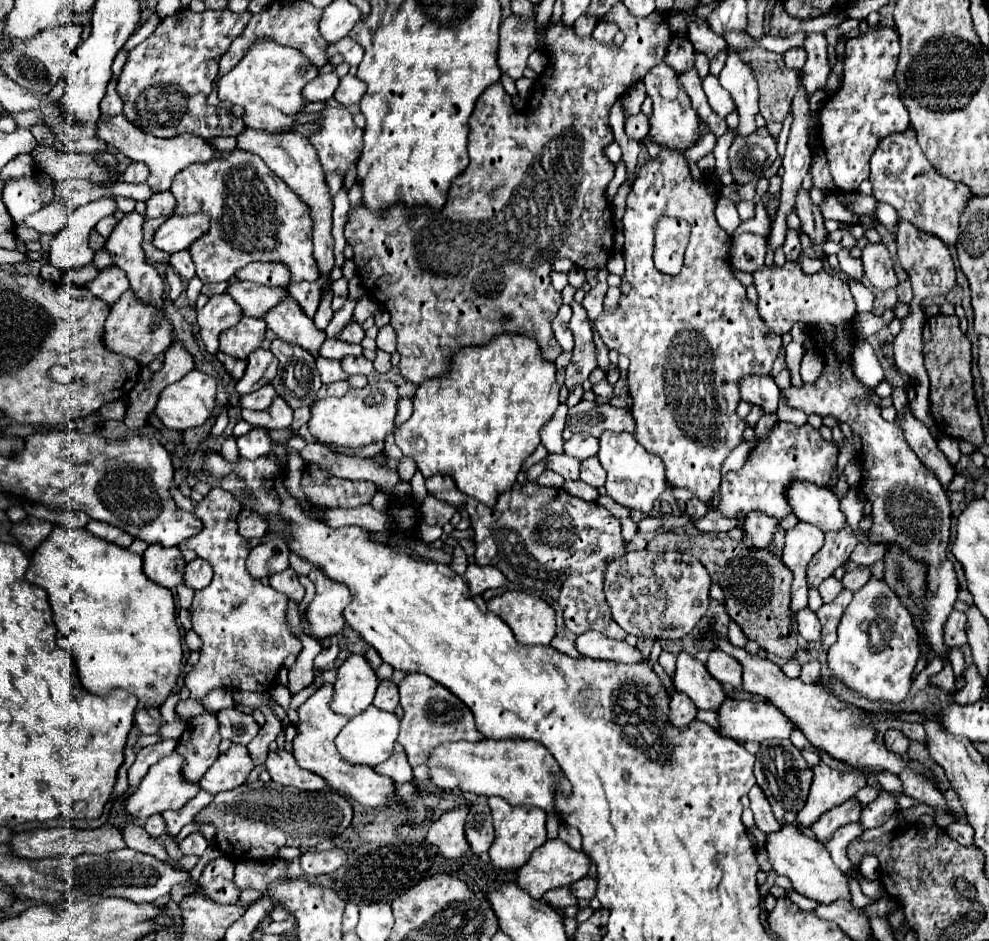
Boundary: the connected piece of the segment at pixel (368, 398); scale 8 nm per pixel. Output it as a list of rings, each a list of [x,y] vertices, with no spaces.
[[[374,382],[364,388],[350,388],[342,398],[326,398],[312,404],[312,418],[308,422],[310,432],[318,442],[334,442],[350,448],[360,448],[376,442],[384,442],[396,428],[398,412],[398,386],[394,382]]]

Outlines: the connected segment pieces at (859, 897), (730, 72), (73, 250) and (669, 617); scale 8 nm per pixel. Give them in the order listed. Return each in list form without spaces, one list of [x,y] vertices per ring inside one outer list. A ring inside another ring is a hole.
[[[847,875],[849,881],[850,892],[852,895],[851,904],[853,906],[865,906],[870,905],[873,901],[863,894],[860,890],[858,881],[852,876]]]
[[[728,56],[718,80],[720,86],[730,92],[740,112],[738,134],[746,136],[748,132],[754,132],[756,130],[754,114],[758,112],[758,84],[754,68],[740,60],[740,56]]]
[[[100,198],[78,206],[68,226],[50,242],[50,264],[64,272],[82,270],[92,264],[94,250],[88,246],[88,234],[100,218],[114,214],[114,210],[116,204],[112,198]]]
[[[628,552],[606,568],[604,594],[614,620],[634,636],[644,638],[682,638],[706,614],[710,604],[710,574],[700,560],[684,552]]]

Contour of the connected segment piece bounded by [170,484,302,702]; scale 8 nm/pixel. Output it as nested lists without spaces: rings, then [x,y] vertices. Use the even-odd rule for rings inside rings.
[[[172,484],[172,498],[176,502],[176,506],[184,512],[194,514],[200,522],[202,522],[202,530],[184,540],[182,544],[178,544],[180,550],[188,548],[194,550],[200,558],[208,560],[210,566],[214,568],[214,578],[210,582],[210,586],[206,586],[204,590],[198,590],[194,594],[194,602],[190,606],[192,612],[192,630],[202,638],[202,650],[200,650],[200,662],[194,666],[194,670],[186,676],[186,688],[190,690],[190,698],[196,702],[202,702],[212,690],[216,688],[230,688],[230,690],[248,690],[248,692],[268,692],[266,688],[274,682],[280,666],[284,664],[286,656],[296,654],[302,650],[302,644],[296,636],[290,634],[290,630],[286,628],[286,596],[276,592],[270,586],[264,586],[260,580],[254,580],[244,562],[250,550],[250,542],[242,540],[242,536],[238,534],[238,524],[236,524],[236,516],[242,510],[240,502],[226,490],[212,490],[208,496],[204,496],[202,502],[192,502],[190,498],[182,496],[182,492]]]

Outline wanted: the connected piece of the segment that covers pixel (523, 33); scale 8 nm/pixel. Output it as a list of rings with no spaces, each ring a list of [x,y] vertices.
[[[508,16],[500,26],[498,66],[502,72],[518,80],[526,68],[526,60],[536,44],[534,22],[524,22],[518,16]]]

